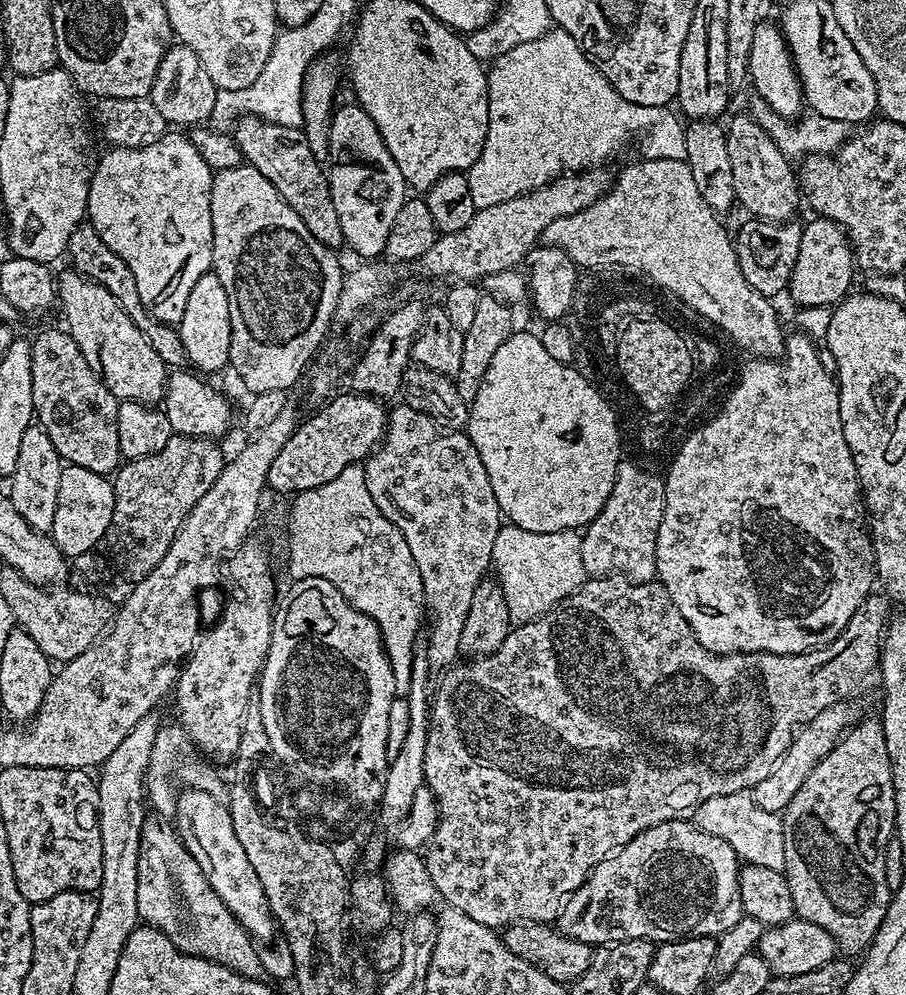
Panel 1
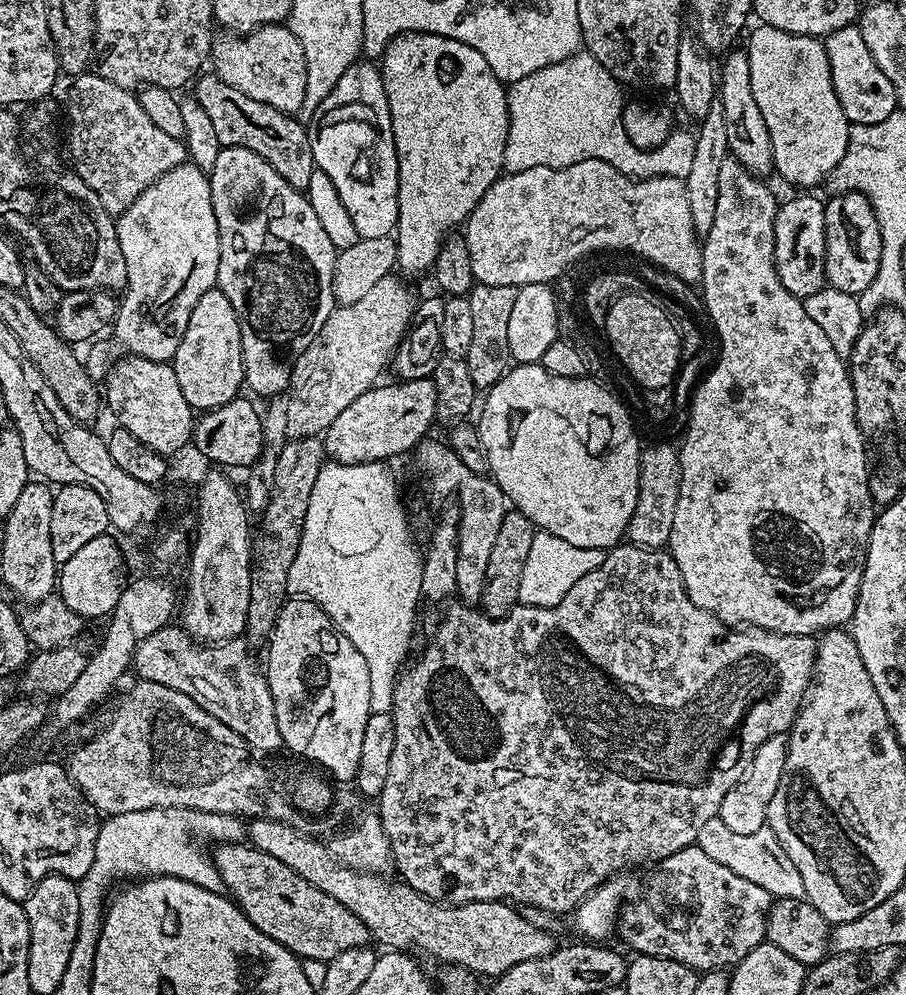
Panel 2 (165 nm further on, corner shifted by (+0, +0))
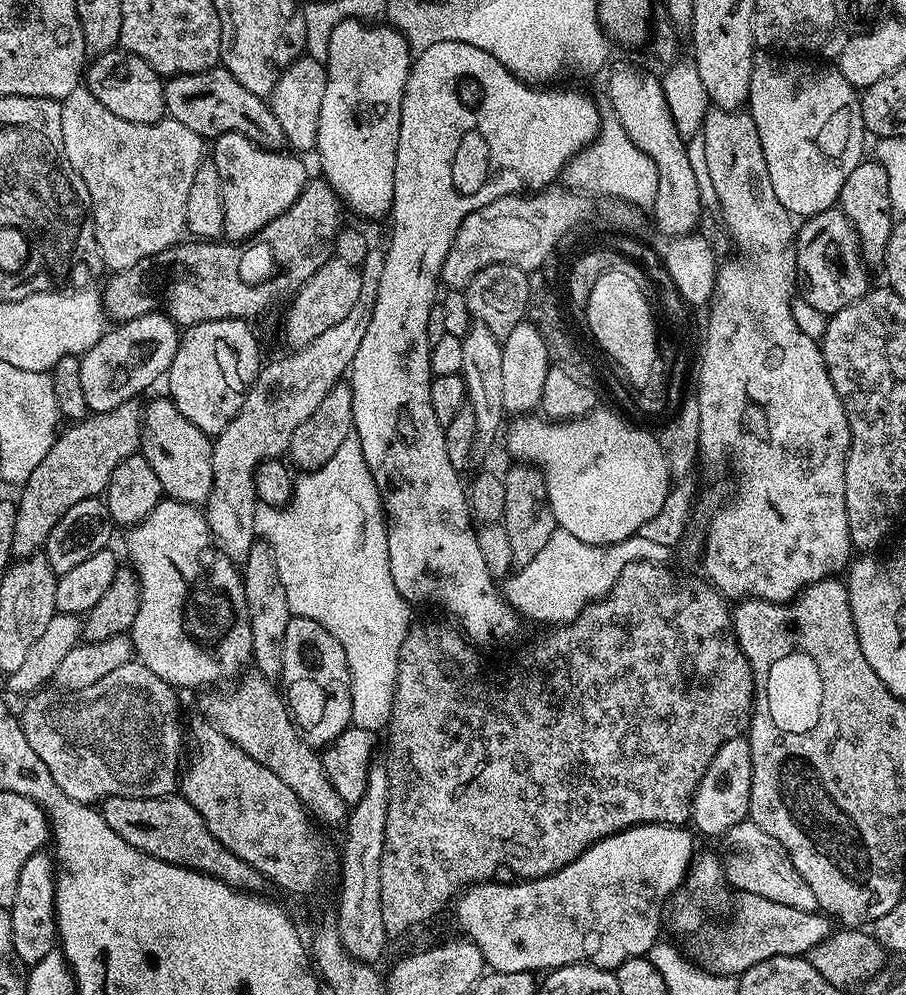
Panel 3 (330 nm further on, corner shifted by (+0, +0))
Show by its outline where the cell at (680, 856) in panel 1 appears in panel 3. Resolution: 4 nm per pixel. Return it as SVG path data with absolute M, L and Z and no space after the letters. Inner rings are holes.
M749 892L737 895L736 909L732 917L724 924L724 929L716 936L716 948L696 948L690 953L691 959L708 972L714 975L726 975L739 977L741 972L750 970L758 962L766 962L766 958L778 958L779 956L804 956L818 942L822 942L834 931L834 924L823 912L817 910L794 910L794 906L782 906L782 902L770 902L770 898L758 898L758 894Z

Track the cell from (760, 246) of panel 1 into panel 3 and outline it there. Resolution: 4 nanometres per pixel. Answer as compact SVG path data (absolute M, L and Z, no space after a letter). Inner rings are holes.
M833 206L807 217L796 234L796 280L798 292L814 309L831 314L858 302L870 291L860 241L847 214Z

